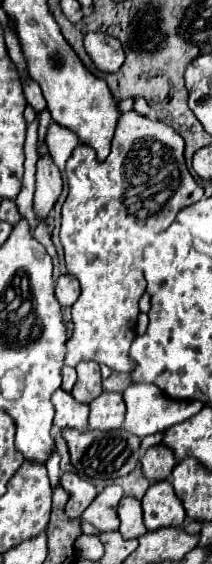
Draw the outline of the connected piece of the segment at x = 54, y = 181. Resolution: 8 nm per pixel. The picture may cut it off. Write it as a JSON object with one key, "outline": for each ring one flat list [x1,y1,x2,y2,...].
{"outline":[[38,142,38,164,36,164,36,194,34,194,34,212,38,220,44,220,54,208,62,192,62,176,54,164,46,142]]}

